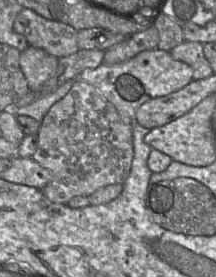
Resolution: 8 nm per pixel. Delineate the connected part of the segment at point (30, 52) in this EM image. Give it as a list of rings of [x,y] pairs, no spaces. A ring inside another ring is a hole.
[[[28,46],[20,53],[19,64],[30,91],[39,92],[55,76],[58,58],[43,49]]]

